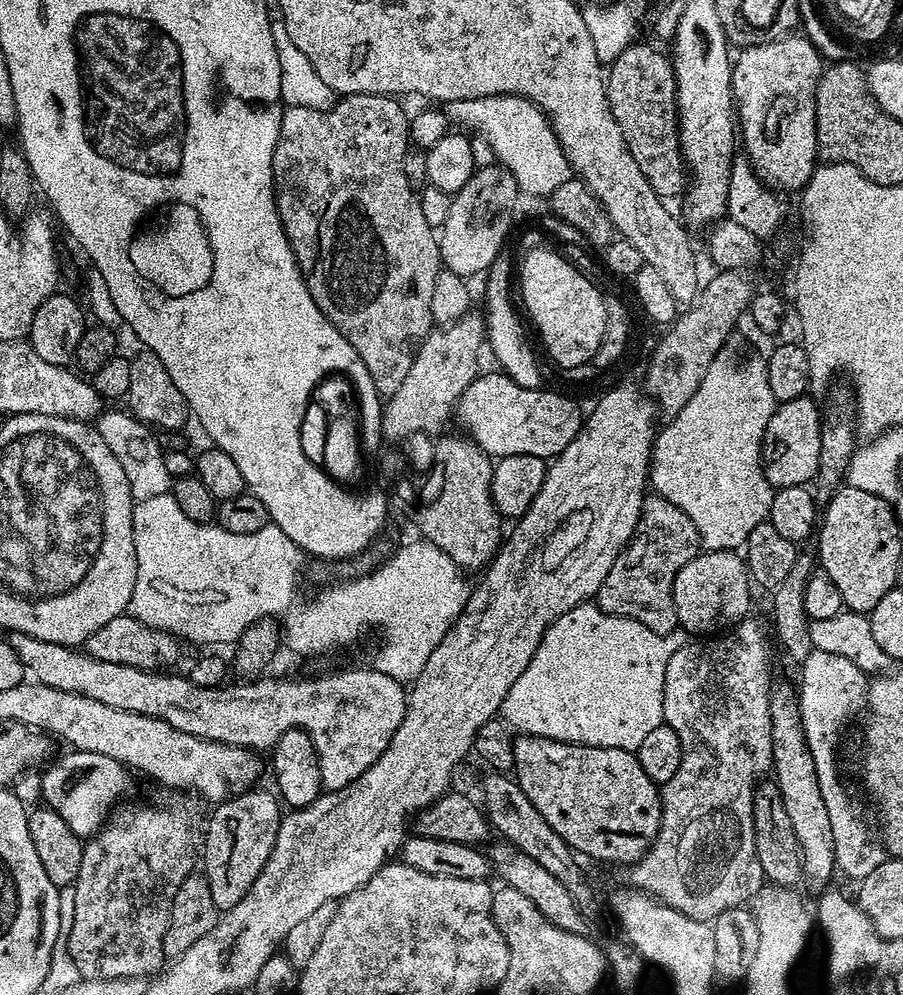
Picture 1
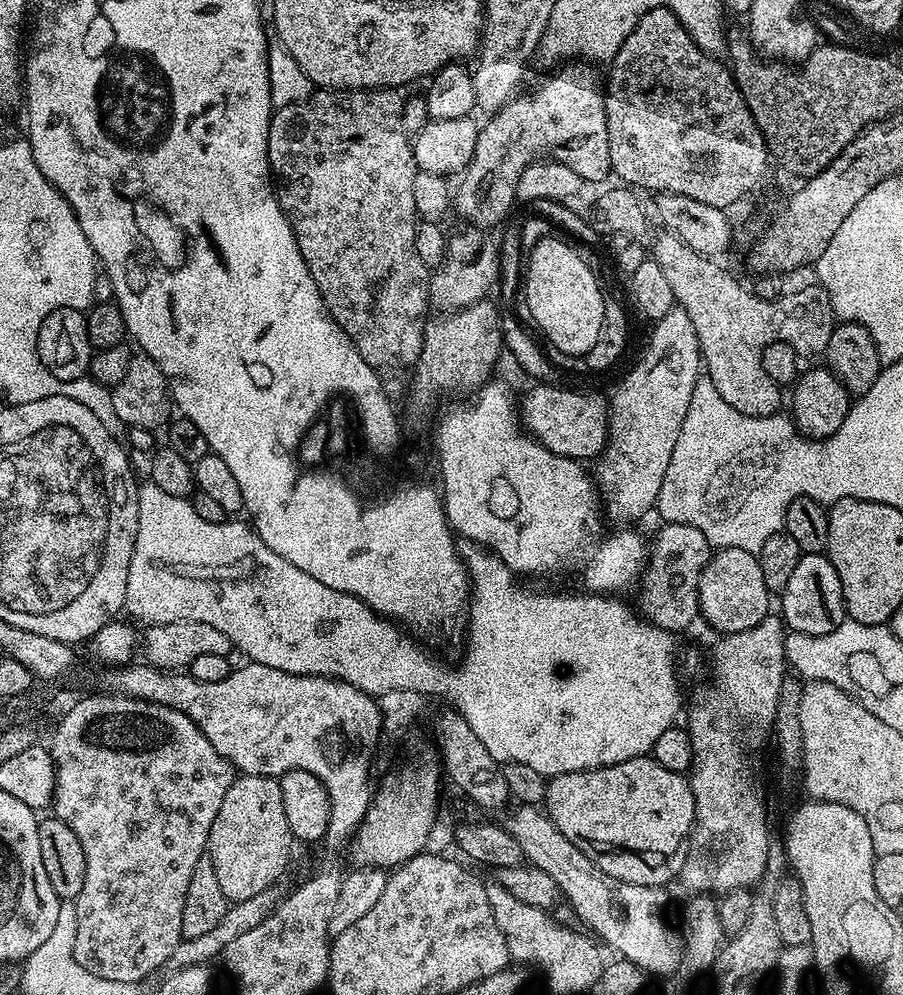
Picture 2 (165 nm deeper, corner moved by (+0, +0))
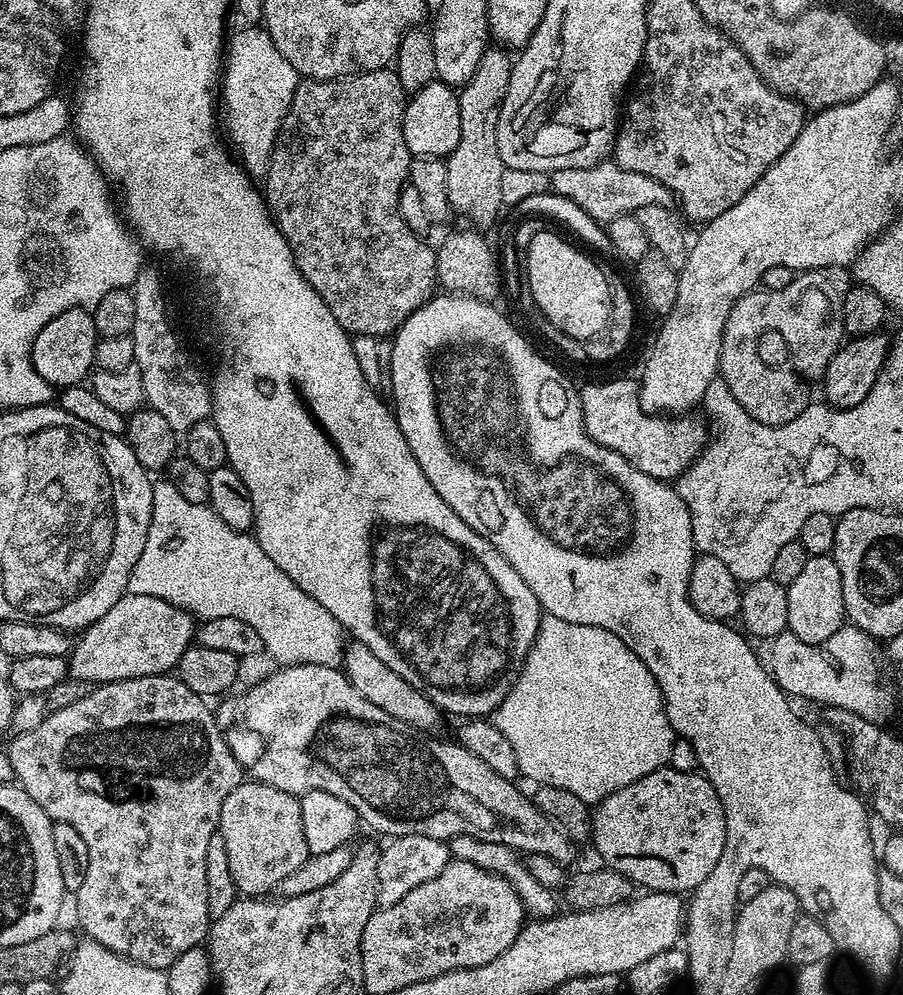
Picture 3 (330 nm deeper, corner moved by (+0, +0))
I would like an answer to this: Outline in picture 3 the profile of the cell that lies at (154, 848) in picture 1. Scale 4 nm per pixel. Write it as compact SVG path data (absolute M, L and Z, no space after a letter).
M172 674L101 684L93 687L86 698L65 706L63 710L49 712L42 726L13 735L12 745L7 745L6 748L15 783L26 794L30 794L30 798L34 798L38 806L42 806L42 810L52 821L74 826L82 842L86 842L90 866L86 866L86 879L74 893L76 916L84 927L83 935L89 940L97 940L114 954L124 957L125 961L141 964L146 968L167 970L186 951L199 948L205 943L210 927L206 906L206 850L210 847L210 838L218 834L222 802L226 802L226 794L230 794L230 790L234 790L242 782L240 763L234 758L222 728L216 725L211 710L204 704L207 704L205 697L194 694L190 686L186 686Z

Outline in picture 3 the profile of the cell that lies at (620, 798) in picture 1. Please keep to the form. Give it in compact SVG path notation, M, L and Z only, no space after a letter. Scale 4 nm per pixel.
M667 766L659 768L646 774L646 778L638 778L638 782L610 794L605 800L595 805L590 813L590 843L592 842L593 846L596 847L597 854L604 859L601 861L615 872L622 873L624 877L632 881L633 885L640 887L641 884L641 889L649 892L691 893L702 882L706 882L706 878L710 878L710 870L714 870L714 866L718 866L718 858L722 858L722 846L726 846L726 814L722 810L722 802L718 802L718 794L714 790L714 786L710 786L710 782L699 771L679 772Z

